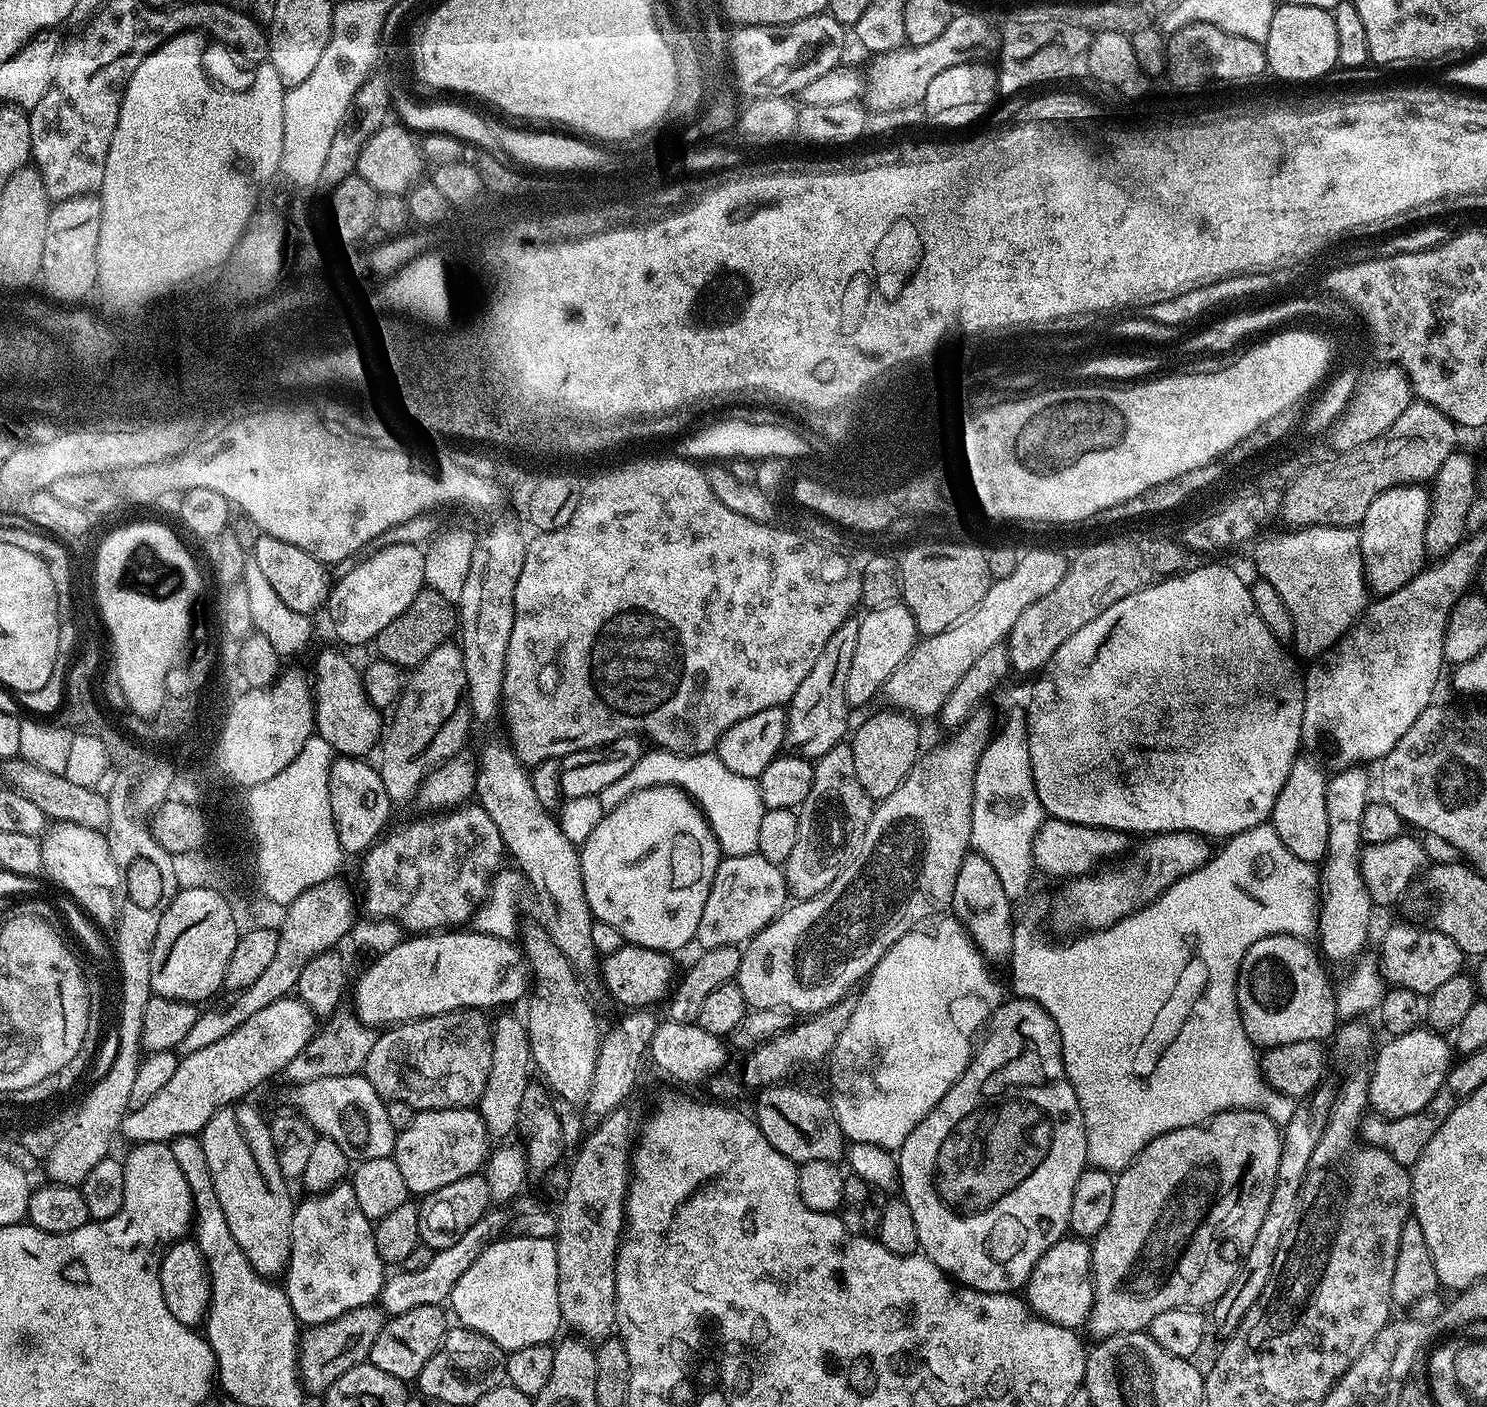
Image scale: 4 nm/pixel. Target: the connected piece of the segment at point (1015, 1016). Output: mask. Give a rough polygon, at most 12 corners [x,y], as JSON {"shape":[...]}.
{"shape":[[993,1011],[898,1149],[919,1251],[1012,1294],[1086,1126],[1058,1026]]}

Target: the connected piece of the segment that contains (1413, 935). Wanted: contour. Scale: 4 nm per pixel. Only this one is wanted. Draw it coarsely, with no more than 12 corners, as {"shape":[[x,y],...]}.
{"shape":[[1399,923],[1379,956],[1389,985],[1427,998],[1461,975],[1454,938]]}

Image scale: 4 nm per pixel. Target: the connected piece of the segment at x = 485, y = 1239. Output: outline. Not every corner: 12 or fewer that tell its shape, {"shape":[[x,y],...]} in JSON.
{"shape":[[489,1211],[427,1267],[393,1271],[380,1290],[389,1317],[443,1305],[458,1278],[501,1231]]}

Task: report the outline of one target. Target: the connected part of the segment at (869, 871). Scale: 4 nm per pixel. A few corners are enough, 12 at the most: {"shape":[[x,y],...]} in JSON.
{"shape":[[965,720],[821,896],[743,945],[752,1008],[815,1014],[951,905],[994,735]]}

